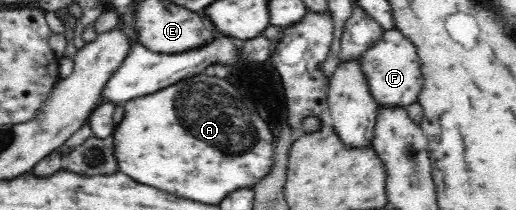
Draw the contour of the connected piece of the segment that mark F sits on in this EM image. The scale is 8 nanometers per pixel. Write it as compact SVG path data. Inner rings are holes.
M395 27L383 33L382 39L375 43L371 49L359 56L363 72L368 77L371 92L379 104L405 106L418 101L417 95L423 87L419 55L415 45Z

